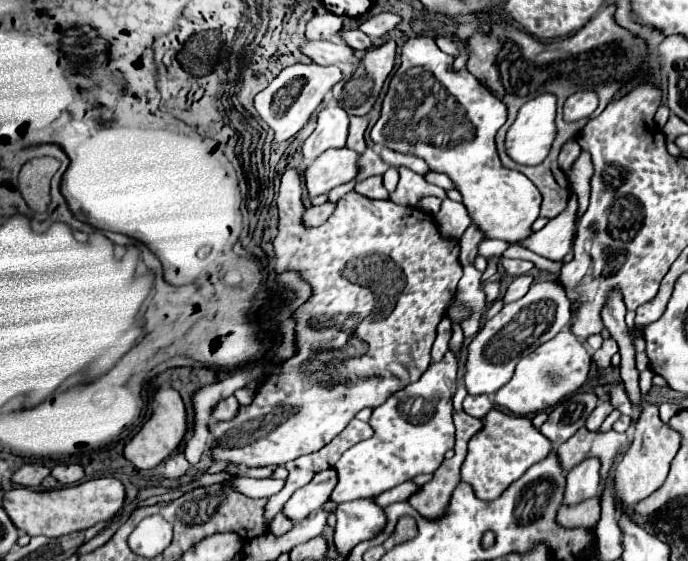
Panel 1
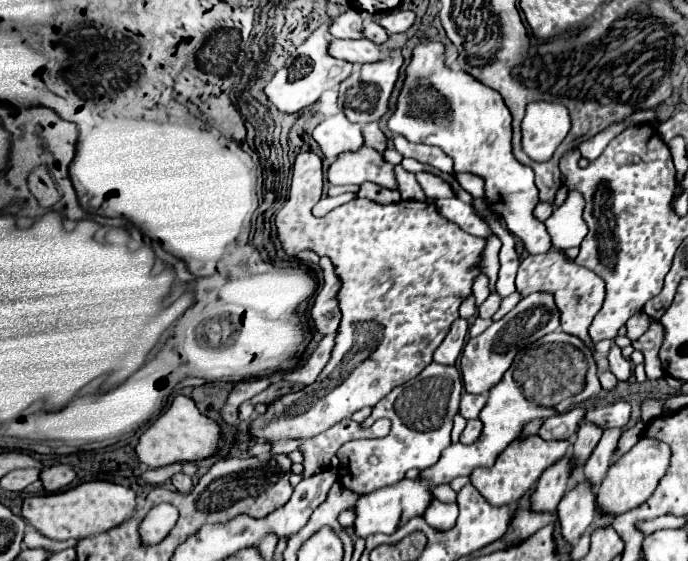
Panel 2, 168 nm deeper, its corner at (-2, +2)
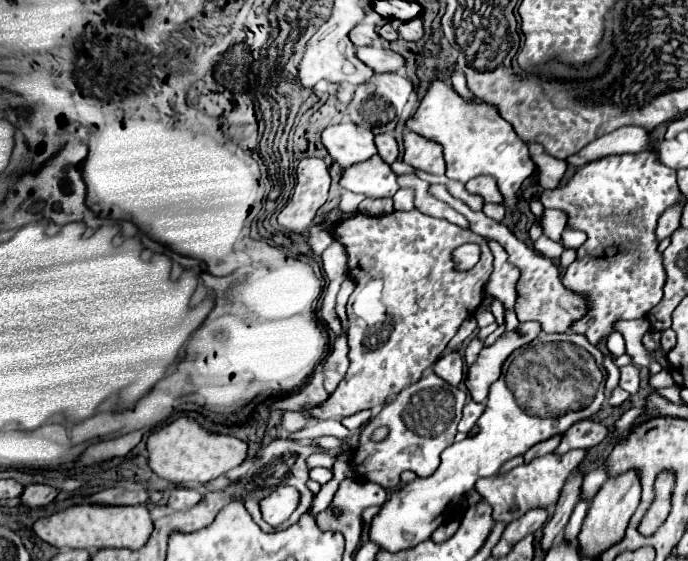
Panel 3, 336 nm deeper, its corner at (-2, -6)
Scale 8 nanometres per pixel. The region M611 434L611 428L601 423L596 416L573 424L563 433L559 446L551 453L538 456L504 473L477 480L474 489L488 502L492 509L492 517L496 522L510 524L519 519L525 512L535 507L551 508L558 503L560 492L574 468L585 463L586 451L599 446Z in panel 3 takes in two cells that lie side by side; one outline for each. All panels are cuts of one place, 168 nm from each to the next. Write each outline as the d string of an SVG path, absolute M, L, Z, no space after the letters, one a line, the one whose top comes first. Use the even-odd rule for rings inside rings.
M596 416L573 424L563 433L559 446L554 450L563 455L573 449L589 450L599 446L611 434L611 428L601 423Z
M573 449L563 455L555 451L538 456L531 461L521 464L504 473L497 473L492 477L477 480L474 489L481 495L482 500L488 502L492 509L492 517L496 522L510 524L519 519L525 512L535 507L551 508L558 503L560 492L574 468L585 463L586 450Z

